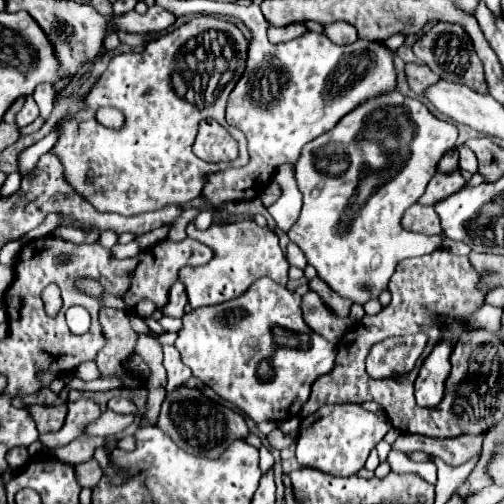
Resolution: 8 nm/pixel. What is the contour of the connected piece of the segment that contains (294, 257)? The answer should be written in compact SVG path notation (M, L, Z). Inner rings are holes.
M288 244L288 252L286 252L286 258L288 258L288 262L292 264L292 266L298 266L298 268L306 268L306 258L304 258L304 254L302 254L302 250L296 246L296 244Z

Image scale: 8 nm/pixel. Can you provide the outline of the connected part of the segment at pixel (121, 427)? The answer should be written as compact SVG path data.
M106 410L98 422L94 422L90 428L88 428L88 434L90 436L120 436L130 424L134 424L136 416L134 414L114 414L112 410Z

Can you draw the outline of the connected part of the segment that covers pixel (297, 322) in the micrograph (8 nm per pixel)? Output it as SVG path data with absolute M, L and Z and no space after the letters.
M260 278L248 292L230 302L206 308L202 306L200 310L192 308L180 320L182 328L178 330L174 346L178 348L182 362L196 378L208 384L224 400L244 410L254 422L288 420L298 416L302 406L308 402L312 382L336 366L336 344L312 332L302 320L300 296L296 292L288 292L270 278Z

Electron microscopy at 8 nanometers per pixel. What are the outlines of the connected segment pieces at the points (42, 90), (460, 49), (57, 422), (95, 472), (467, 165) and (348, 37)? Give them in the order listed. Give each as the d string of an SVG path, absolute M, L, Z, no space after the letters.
M46 82L38 84L36 90L34 90L34 100L36 100L38 108L40 108L40 114L44 118L48 118L50 112L54 110L54 92L52 92L52 86L46 84Z
M434 22L412 46L414 54L418 60L422 60L426 66L430 66L430 70L434 70L434 74L438 74L442 80L446 82L458 82L458 84L466 84L472 90L486 94L486 82L484 82L484 74L482 74L482 62L476 56L476 50L466 34L466 30L462 30L462 26L452 24L452 22Z
M60 402L58 406L44 406L44 404L26 404L28 414L36 422L40 434L58 432L66 418L66 404Z
M90 460L90 462L82 462L76 468L76 478L78 478L78 484L88 488L93 488L98 484L100 476L102 476L102 468L96 460Z
M460 146L460 148L458 148L458 154L460 154L460 168L474 174L476 168L478 168L478 160L476 160L476 156L472 154L472 150L470 150L468 146Z
M330 22L330 24L324 24L324 34L336 42L336 44L350 44L358 38L354 26L350 26L348 22Z

